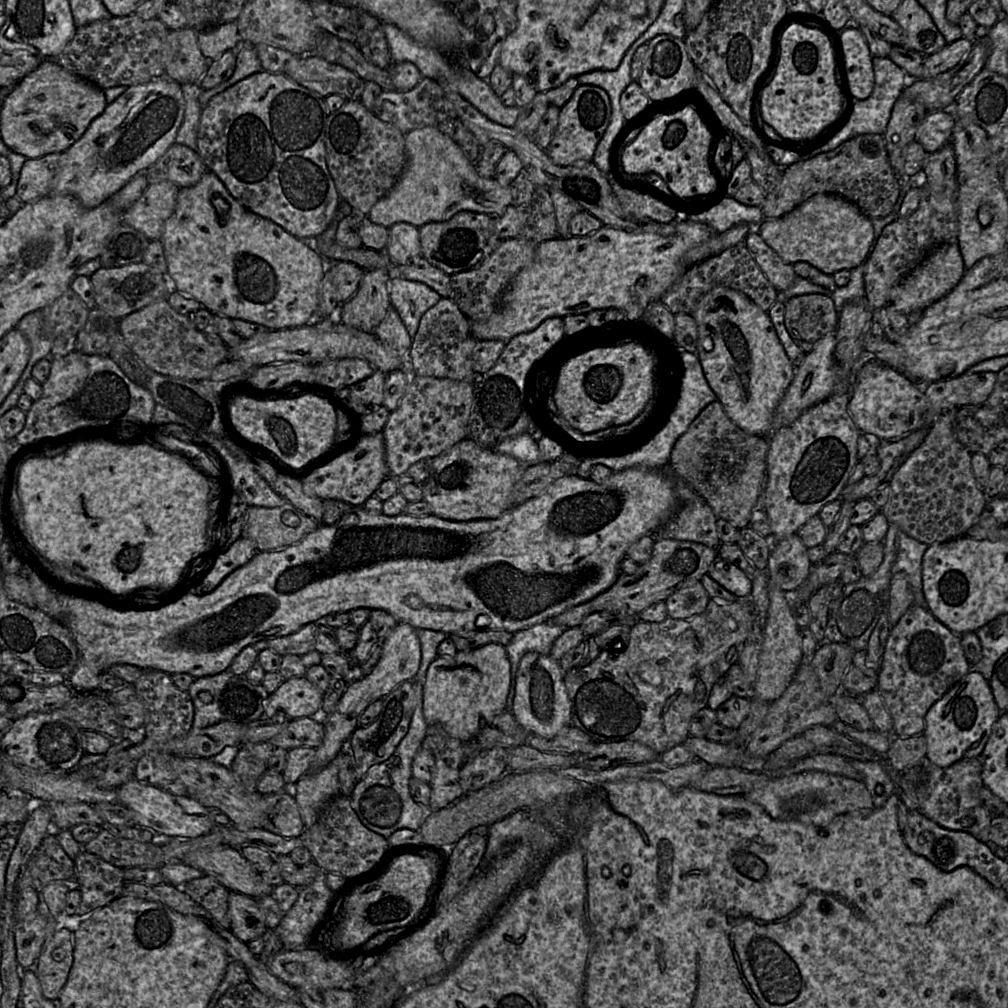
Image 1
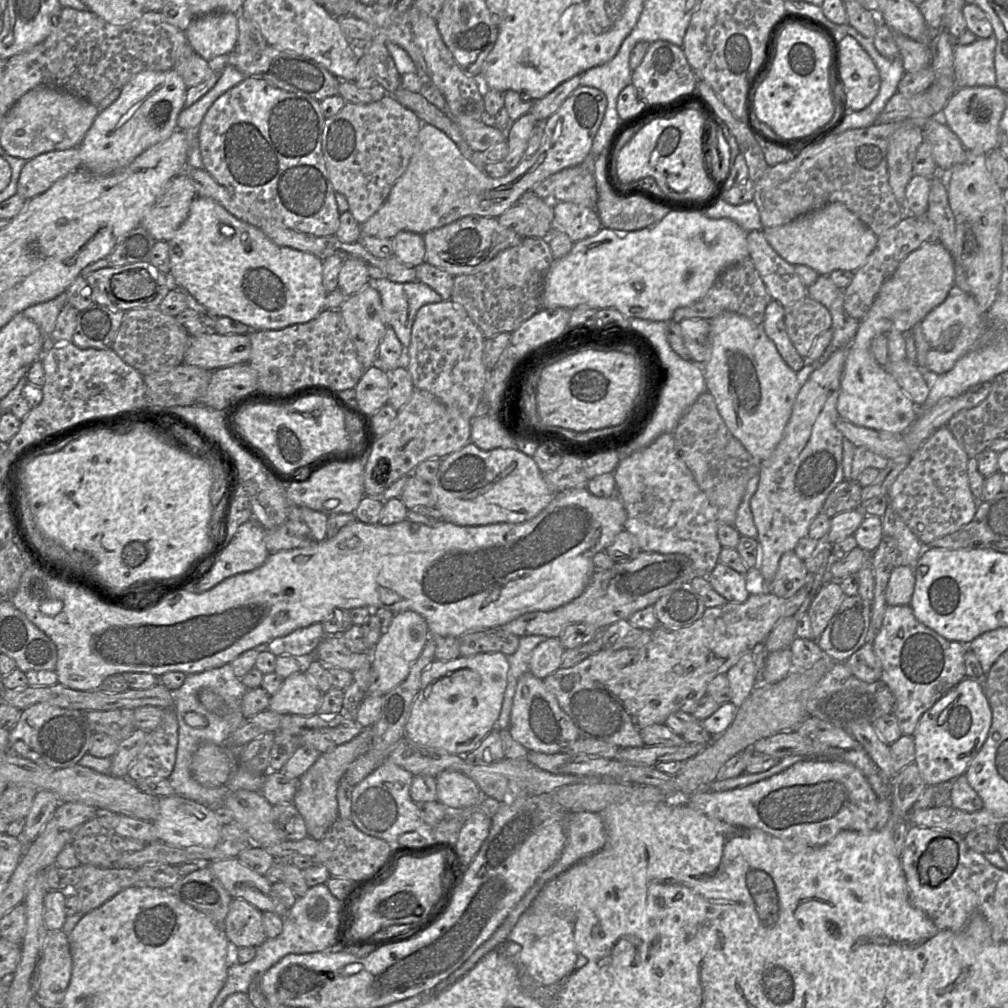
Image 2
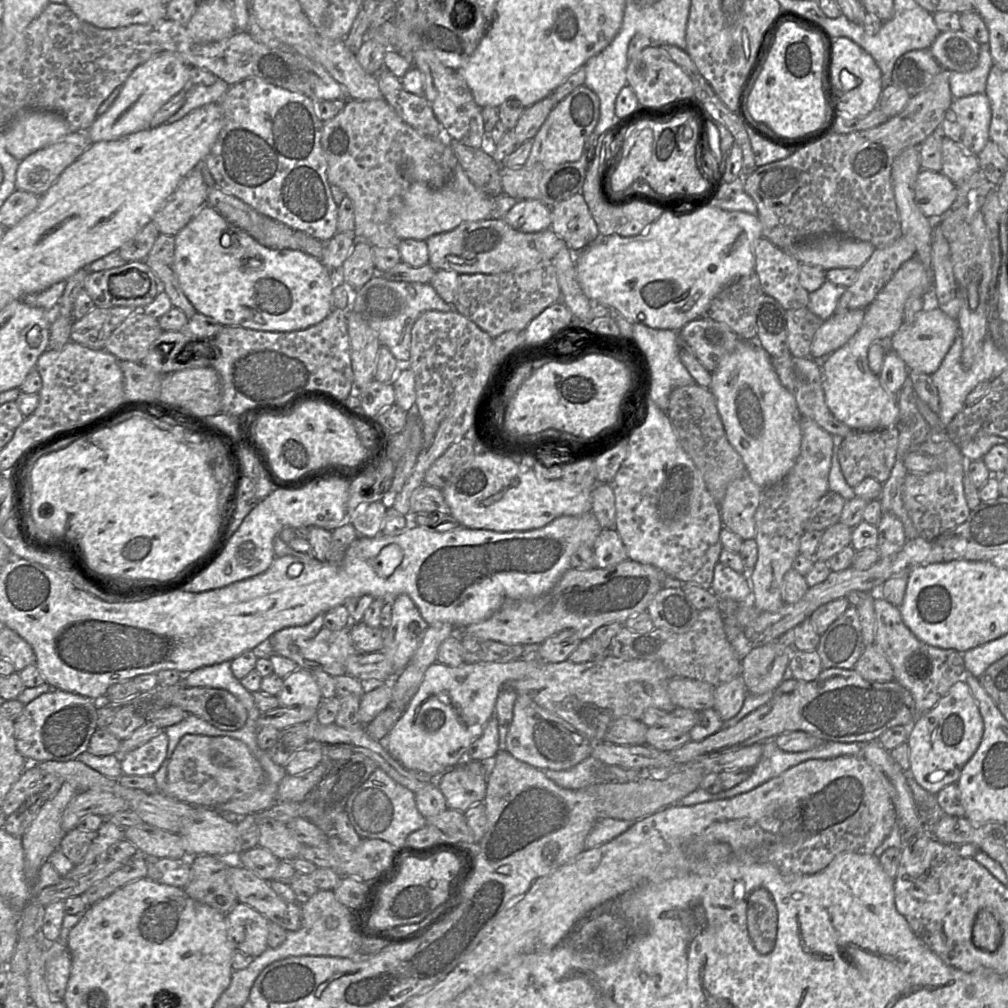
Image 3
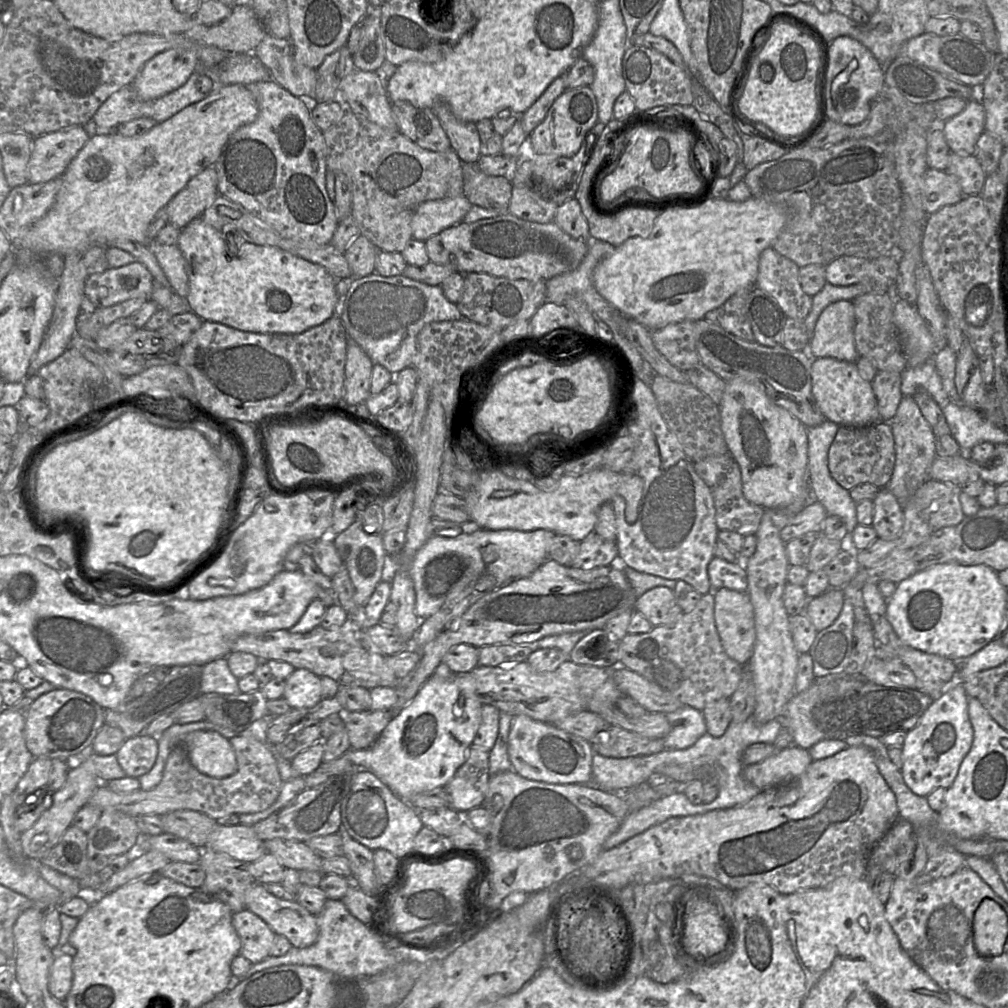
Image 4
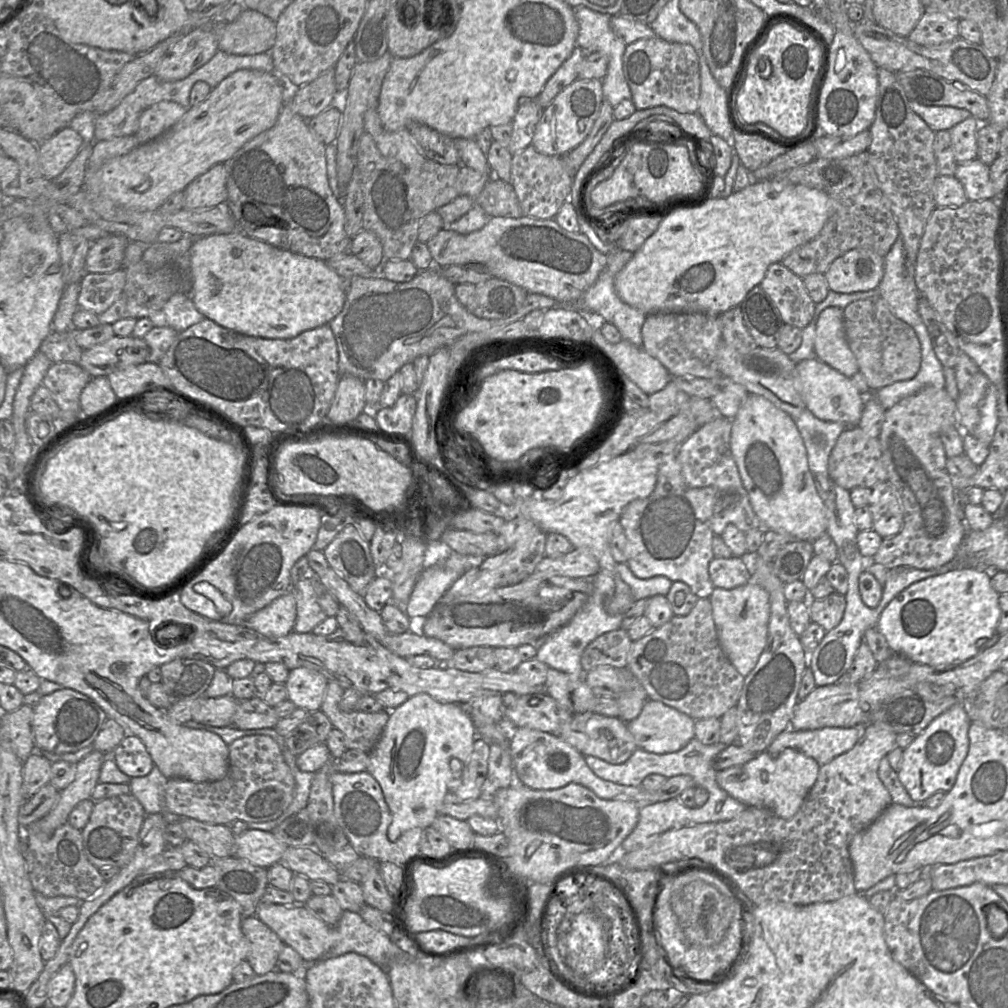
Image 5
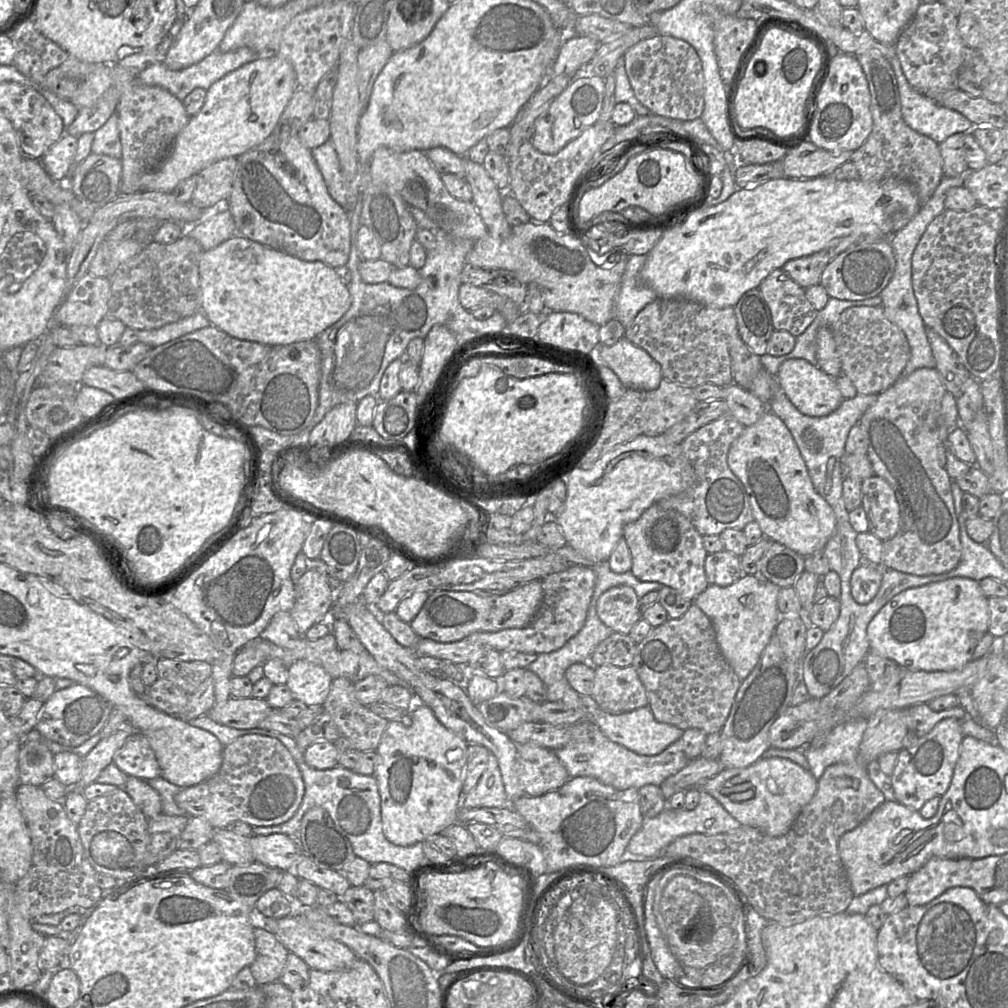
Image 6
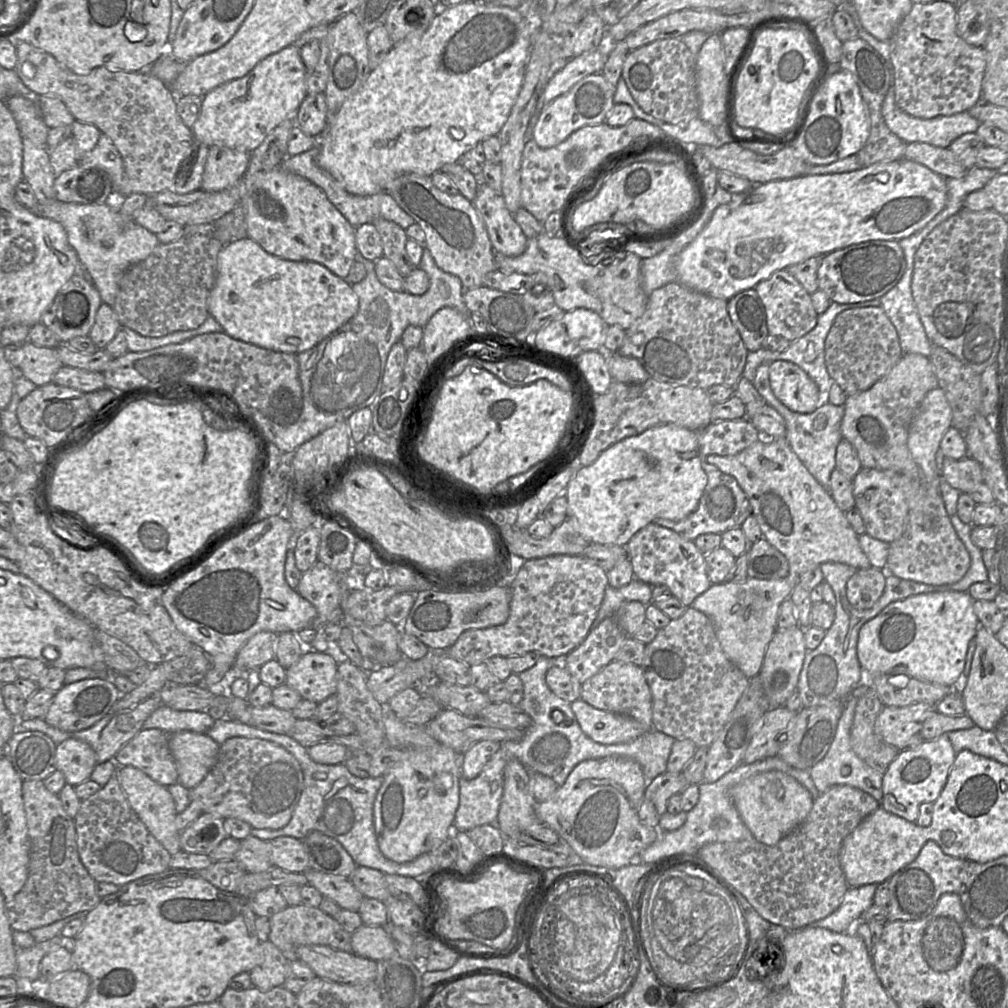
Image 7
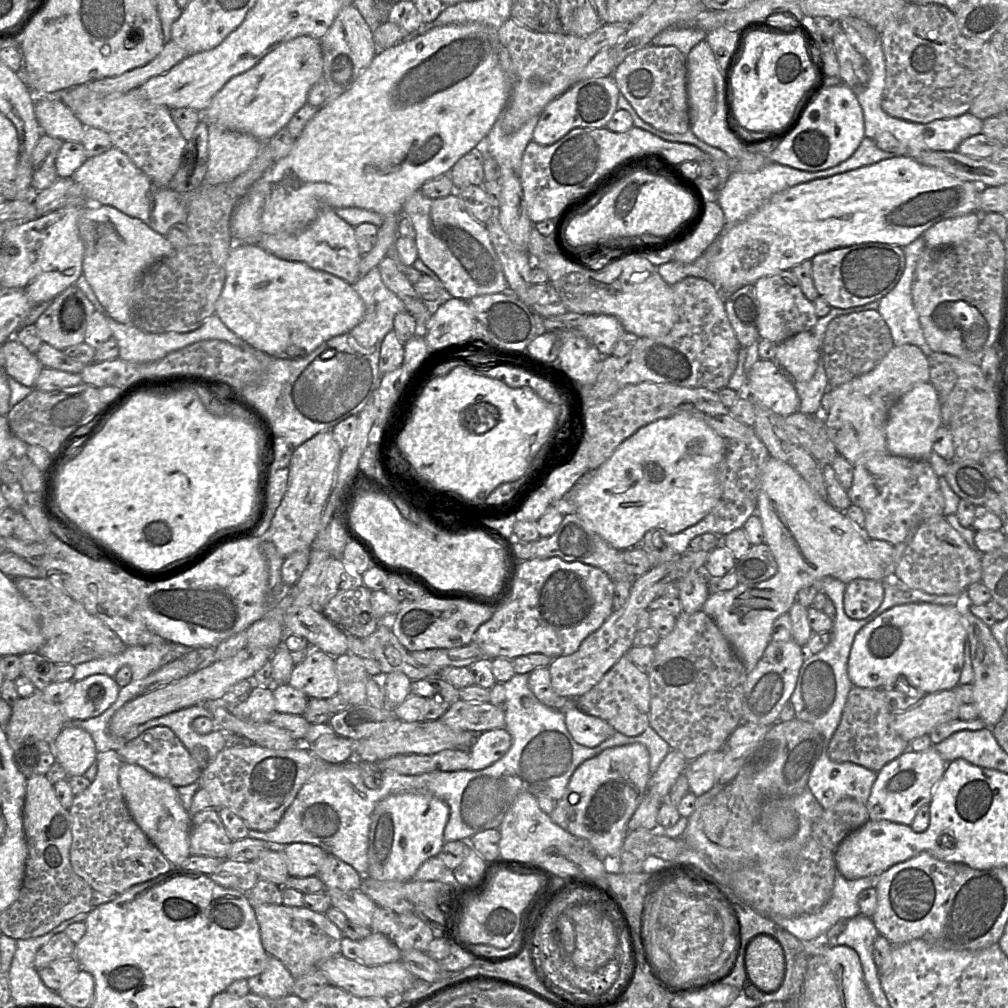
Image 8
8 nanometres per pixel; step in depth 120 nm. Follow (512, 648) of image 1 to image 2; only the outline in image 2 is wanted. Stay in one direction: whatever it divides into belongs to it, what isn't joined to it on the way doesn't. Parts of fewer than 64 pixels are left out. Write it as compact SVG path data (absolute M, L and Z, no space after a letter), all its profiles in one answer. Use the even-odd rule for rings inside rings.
M543 635L520 637L519 647L516 652L507 656L509 662L507 687L504 693L501 711L496 722L496 729L505 730L509 728L510 715L518 680L523 674L528 673L530 659L534 649L546 639L548 638Z

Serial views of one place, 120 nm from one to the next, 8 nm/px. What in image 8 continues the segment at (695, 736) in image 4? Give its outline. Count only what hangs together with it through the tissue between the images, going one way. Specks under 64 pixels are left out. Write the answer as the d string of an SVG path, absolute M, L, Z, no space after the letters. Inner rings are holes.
M577 705L566 709L564 713L567 730L580 745L596 747L616 732L606 721L585 714Z

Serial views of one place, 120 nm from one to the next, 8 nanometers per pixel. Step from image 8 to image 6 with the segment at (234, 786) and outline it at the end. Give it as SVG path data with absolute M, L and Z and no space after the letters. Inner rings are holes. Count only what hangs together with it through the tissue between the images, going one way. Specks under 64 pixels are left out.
M258 734L244 735L225 746L222 756L221 768L215 776L198 785L182 788L176 794L175 802L187 816L206 820L214 829L227 828L236 821L251 827L276 826L293 817L303 800L304 782L296 762L279 740Z

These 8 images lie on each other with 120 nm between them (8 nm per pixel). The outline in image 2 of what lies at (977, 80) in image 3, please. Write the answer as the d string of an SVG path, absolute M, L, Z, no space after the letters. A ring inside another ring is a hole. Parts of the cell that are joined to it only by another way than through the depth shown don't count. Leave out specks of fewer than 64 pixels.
M996 37L977 38L973 43L954 43L954 75L957 87L995 86Z

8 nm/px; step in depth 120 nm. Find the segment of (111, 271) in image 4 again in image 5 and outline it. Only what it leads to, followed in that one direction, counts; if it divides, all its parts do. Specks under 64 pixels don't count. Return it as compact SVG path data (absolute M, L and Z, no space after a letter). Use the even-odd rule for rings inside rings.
M124 268L110 273L86 272L80 281L78 308L97 316L108 310L119 298L126 281Z

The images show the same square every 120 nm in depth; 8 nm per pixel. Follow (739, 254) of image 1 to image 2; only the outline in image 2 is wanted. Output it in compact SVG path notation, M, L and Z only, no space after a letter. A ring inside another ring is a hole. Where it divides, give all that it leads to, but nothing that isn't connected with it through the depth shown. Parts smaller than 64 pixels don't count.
M747 257L726 268L701 299L676 309L672 320L679 323L683 319L713 319L723 312L733 312L746 317L756 325L762 325L766 307L771 300L753 261Z

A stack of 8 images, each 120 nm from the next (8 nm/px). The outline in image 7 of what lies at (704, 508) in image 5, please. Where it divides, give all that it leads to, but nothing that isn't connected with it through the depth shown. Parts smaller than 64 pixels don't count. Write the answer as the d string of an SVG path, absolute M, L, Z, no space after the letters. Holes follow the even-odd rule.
M651 522L639 530L625 547L634 578L651 586L666 585L671 595L685 607L690 607L712 585L706 571L705 555L696 547L694 541L684 539L671 529Z

